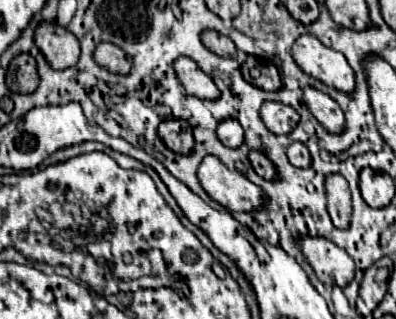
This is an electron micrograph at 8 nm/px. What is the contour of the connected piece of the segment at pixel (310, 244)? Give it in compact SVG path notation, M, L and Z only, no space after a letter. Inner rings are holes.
M300 236L298 248L312 266L316 278L330 290L332 286L344 288L354 278L354 262L346 250L322 236Z

